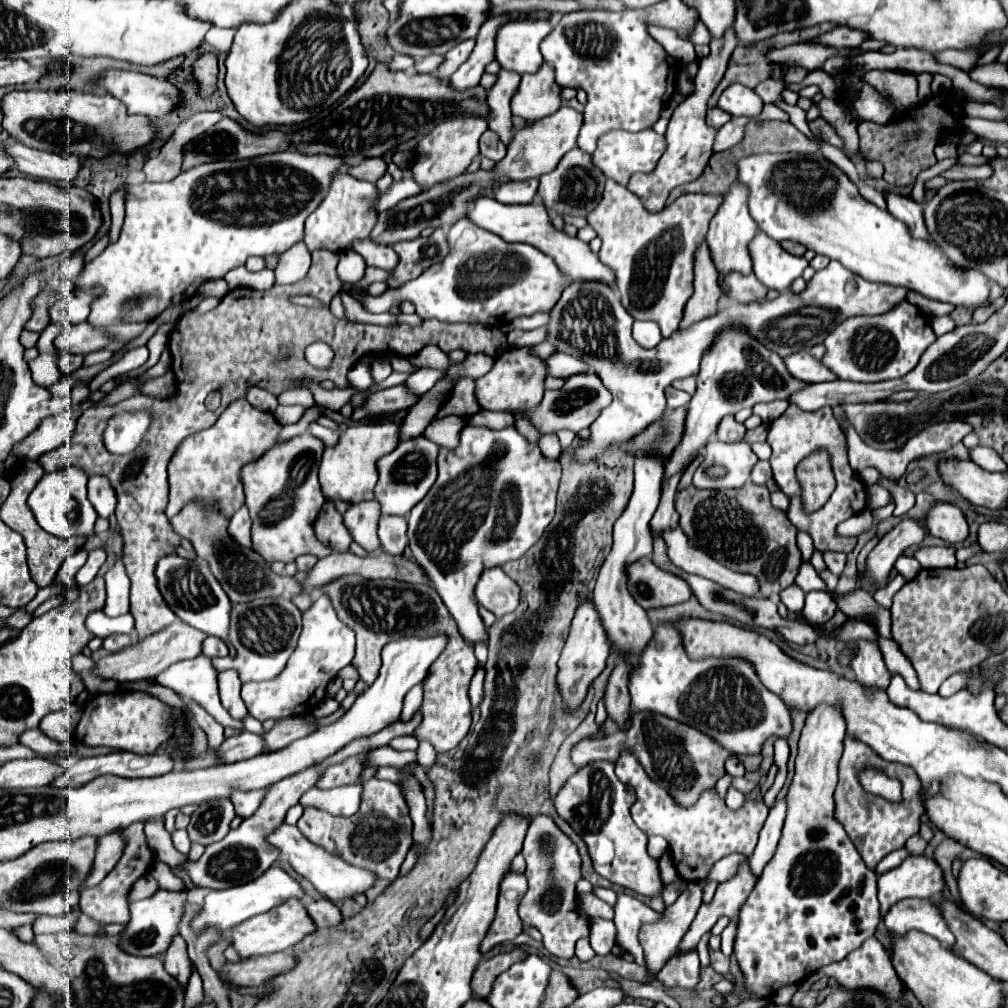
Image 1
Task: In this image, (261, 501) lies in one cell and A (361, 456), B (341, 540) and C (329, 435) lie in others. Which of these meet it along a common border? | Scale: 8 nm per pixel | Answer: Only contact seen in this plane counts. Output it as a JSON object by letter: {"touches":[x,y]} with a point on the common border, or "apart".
{"A":{"touches":[318,475]},"B":{"touches":[315,533]},"C":{"touches":[316,437]}}

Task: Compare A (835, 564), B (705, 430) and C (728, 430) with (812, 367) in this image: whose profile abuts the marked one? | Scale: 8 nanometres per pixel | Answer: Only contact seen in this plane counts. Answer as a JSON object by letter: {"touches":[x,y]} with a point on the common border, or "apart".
{"A":"apart","B":{"touches":[792,374]},"C":"apart"}

